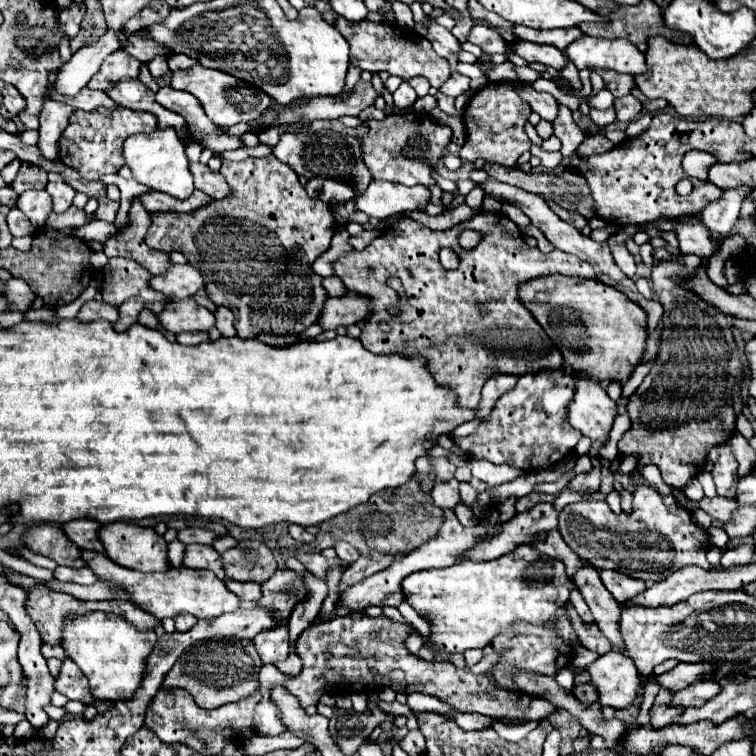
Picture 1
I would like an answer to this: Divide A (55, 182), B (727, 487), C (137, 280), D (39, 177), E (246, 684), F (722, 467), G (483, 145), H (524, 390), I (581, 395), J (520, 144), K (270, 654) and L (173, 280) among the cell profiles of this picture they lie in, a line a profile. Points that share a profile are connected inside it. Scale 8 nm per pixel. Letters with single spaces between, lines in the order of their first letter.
A
B F
C
D
E
G J
H
I
K
L

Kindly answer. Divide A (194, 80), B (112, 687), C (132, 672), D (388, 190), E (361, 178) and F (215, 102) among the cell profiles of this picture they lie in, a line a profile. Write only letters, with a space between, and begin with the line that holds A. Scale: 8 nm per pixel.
A F
B C
D
E

